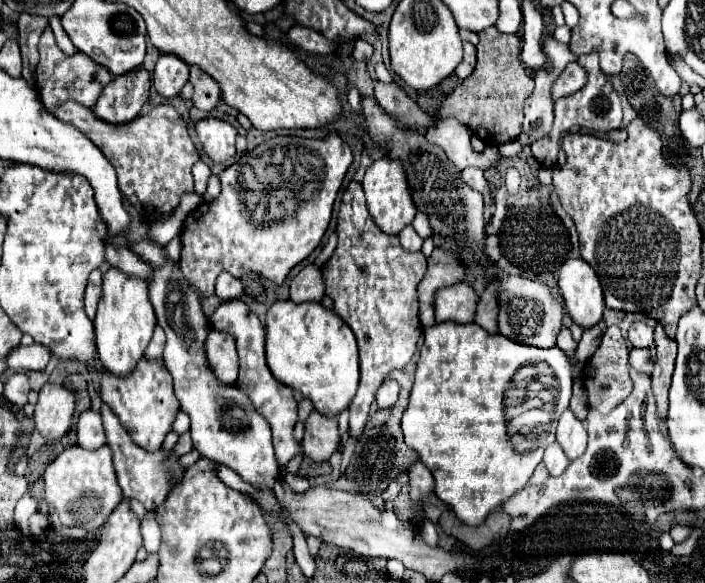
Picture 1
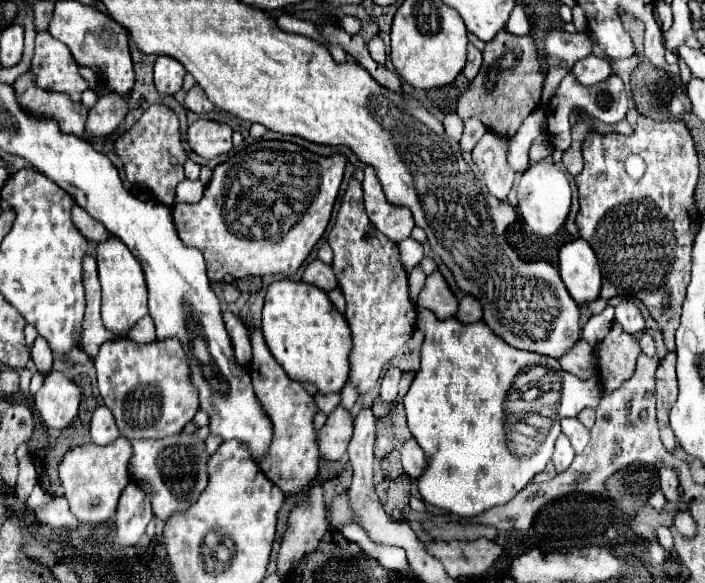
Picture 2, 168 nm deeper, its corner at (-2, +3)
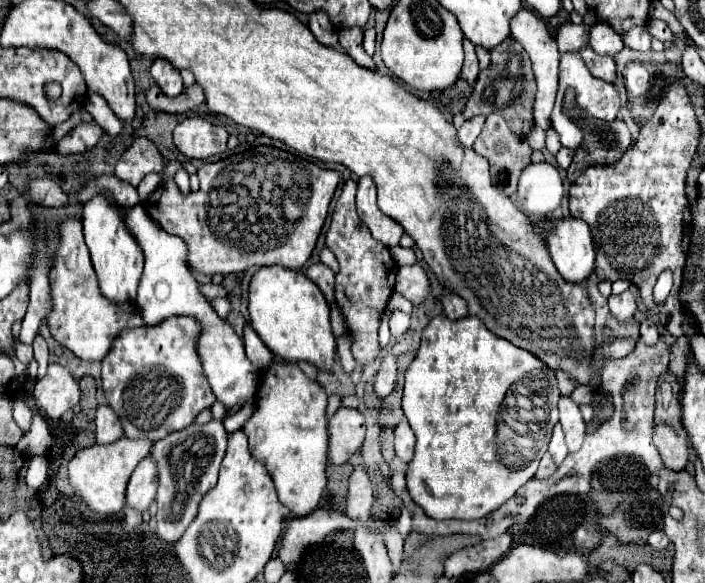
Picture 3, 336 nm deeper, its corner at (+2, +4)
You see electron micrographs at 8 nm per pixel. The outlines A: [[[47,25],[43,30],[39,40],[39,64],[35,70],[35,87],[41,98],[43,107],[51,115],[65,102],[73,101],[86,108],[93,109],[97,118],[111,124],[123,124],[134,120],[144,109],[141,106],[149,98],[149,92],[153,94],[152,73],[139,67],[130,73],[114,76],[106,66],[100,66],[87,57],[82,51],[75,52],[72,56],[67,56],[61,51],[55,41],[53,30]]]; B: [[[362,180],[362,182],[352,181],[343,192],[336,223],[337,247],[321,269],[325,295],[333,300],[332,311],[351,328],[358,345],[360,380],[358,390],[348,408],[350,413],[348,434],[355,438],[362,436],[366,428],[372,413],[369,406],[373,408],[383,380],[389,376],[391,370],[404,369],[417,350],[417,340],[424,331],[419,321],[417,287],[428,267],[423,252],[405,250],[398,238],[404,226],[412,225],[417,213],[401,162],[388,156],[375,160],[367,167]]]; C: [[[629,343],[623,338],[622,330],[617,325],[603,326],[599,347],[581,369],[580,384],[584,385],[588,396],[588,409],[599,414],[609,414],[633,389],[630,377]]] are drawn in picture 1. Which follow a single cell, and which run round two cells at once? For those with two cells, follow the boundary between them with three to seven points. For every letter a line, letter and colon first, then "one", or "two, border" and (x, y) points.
A: two, border (114, 76), (106, 84), (94, 103), (94, 109)
B: two, border (360, 182), (368, 212), (374, 222), (384, 232), (397, 235)
C: one

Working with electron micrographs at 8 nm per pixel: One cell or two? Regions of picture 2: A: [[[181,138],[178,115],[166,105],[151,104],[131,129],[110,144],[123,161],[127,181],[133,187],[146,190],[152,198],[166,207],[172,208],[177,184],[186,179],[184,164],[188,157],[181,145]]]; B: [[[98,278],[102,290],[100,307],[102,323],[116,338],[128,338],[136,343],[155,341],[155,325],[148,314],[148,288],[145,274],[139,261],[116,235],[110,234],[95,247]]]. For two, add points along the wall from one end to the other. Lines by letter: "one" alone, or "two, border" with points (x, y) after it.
A: one
B: two, border (147, 314), (125, 334), (126, 337)

